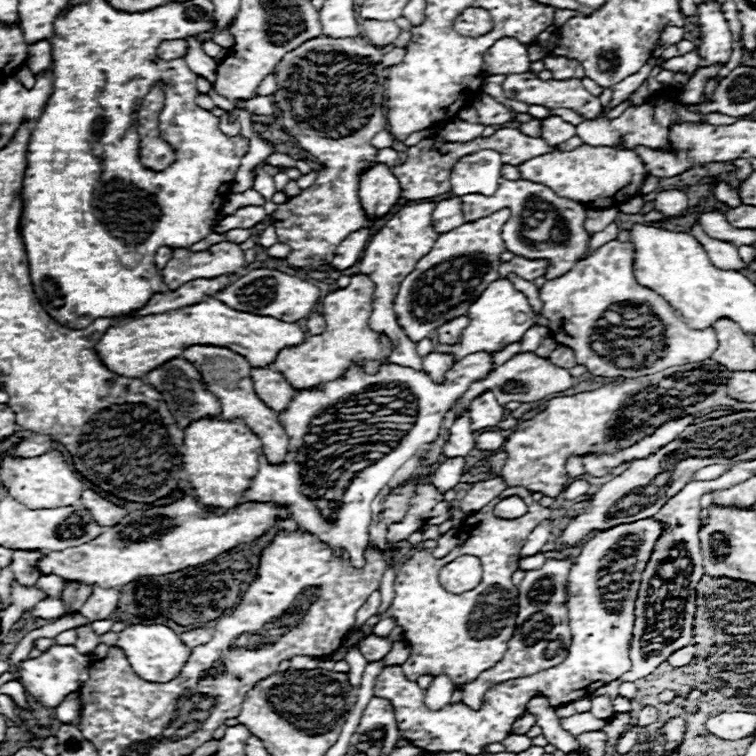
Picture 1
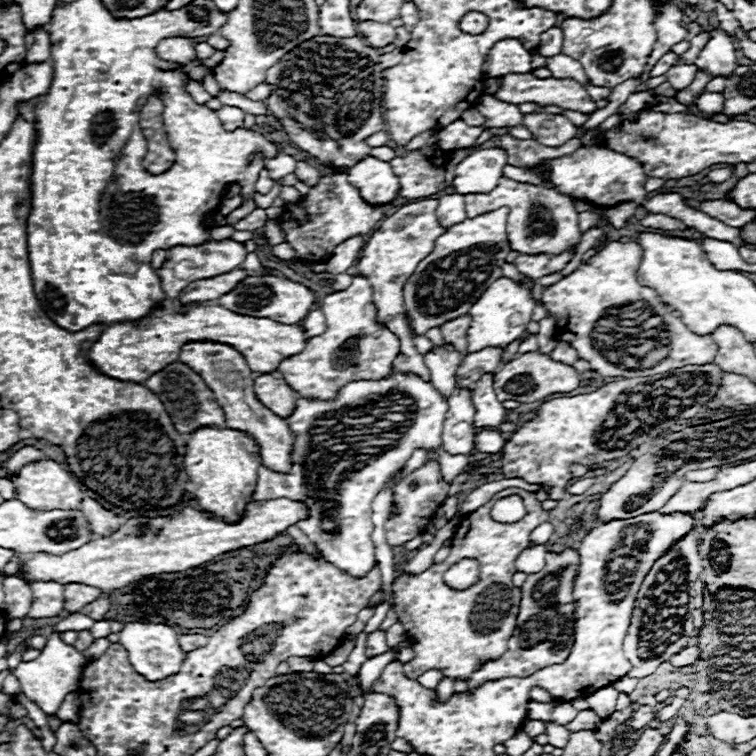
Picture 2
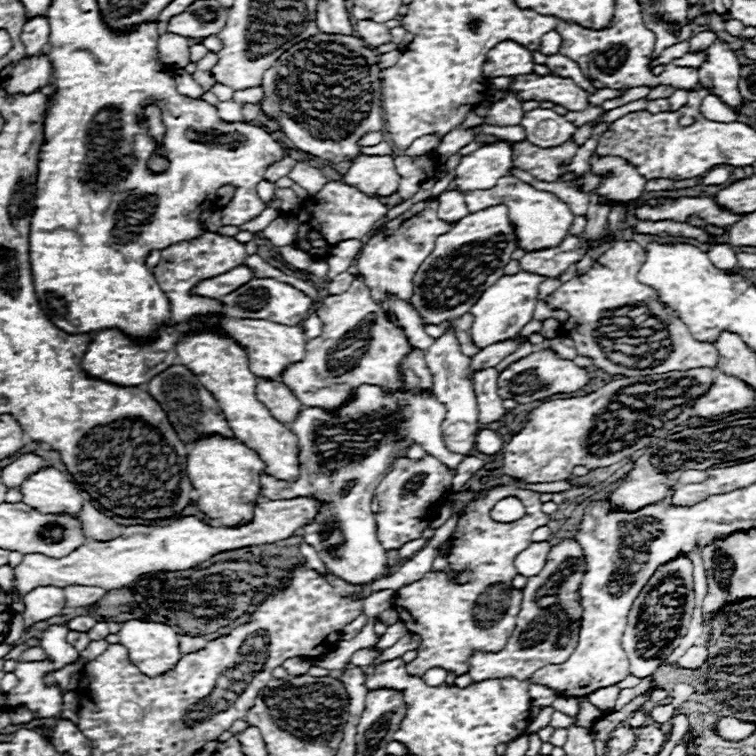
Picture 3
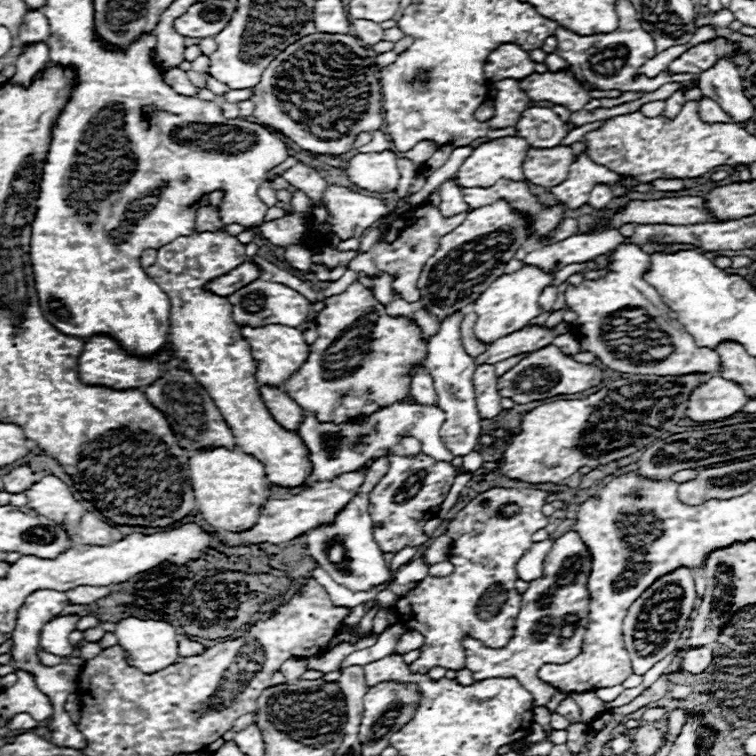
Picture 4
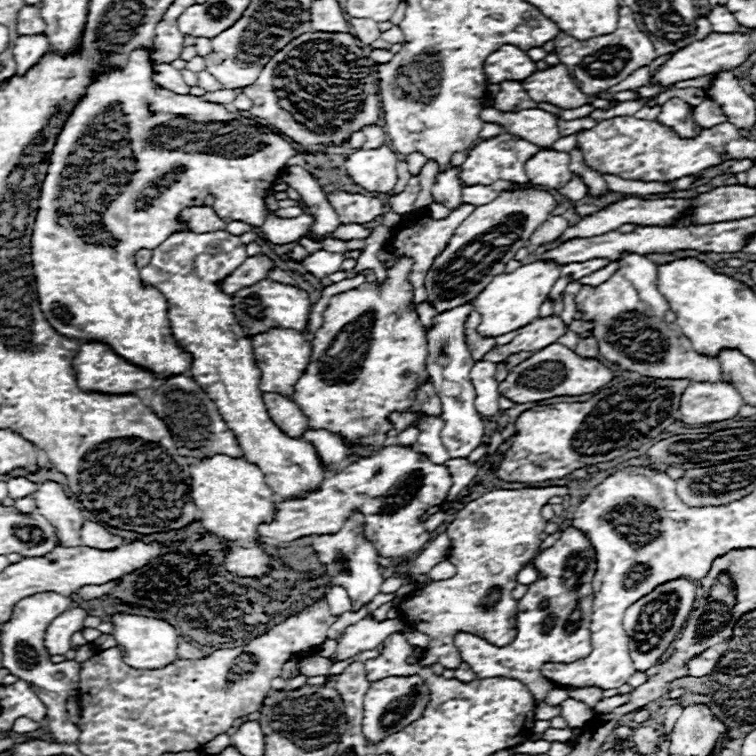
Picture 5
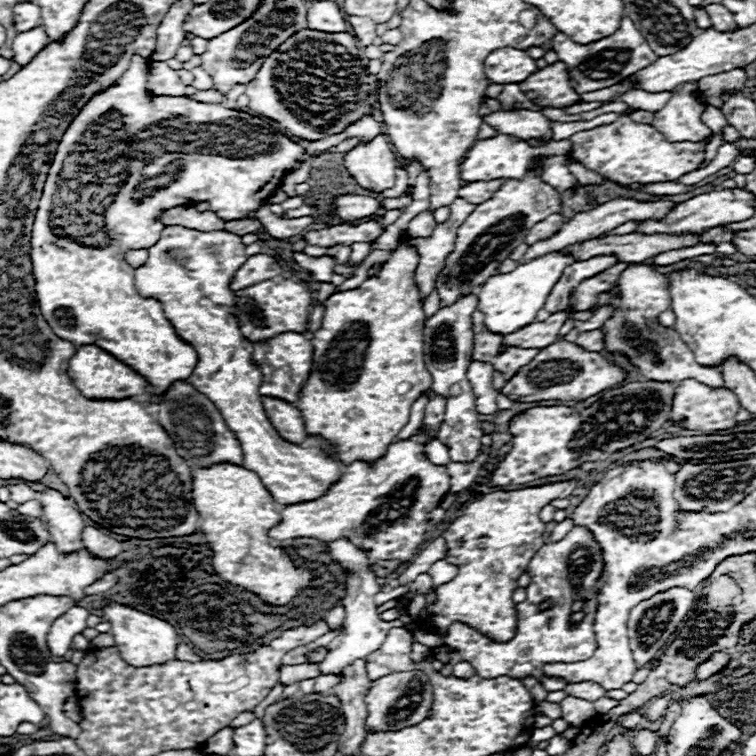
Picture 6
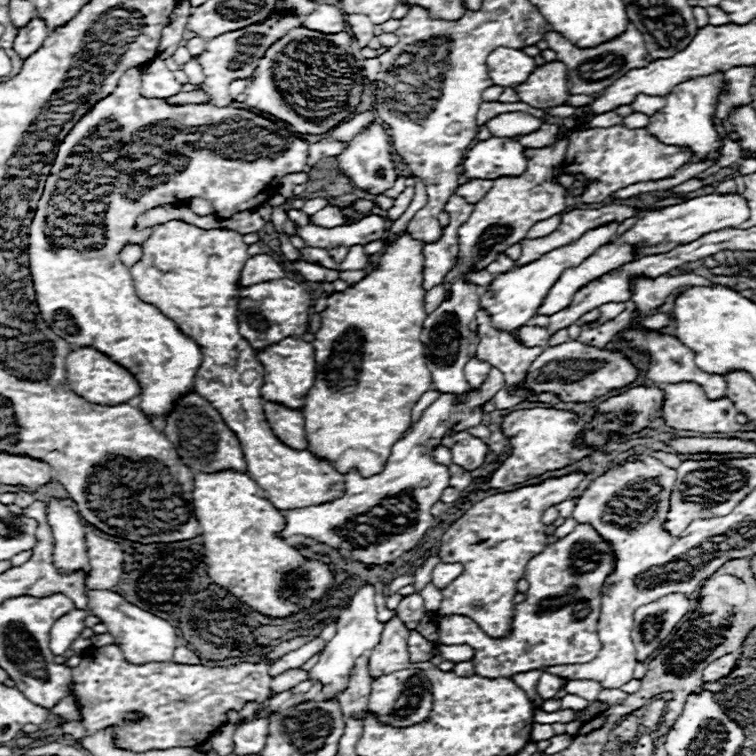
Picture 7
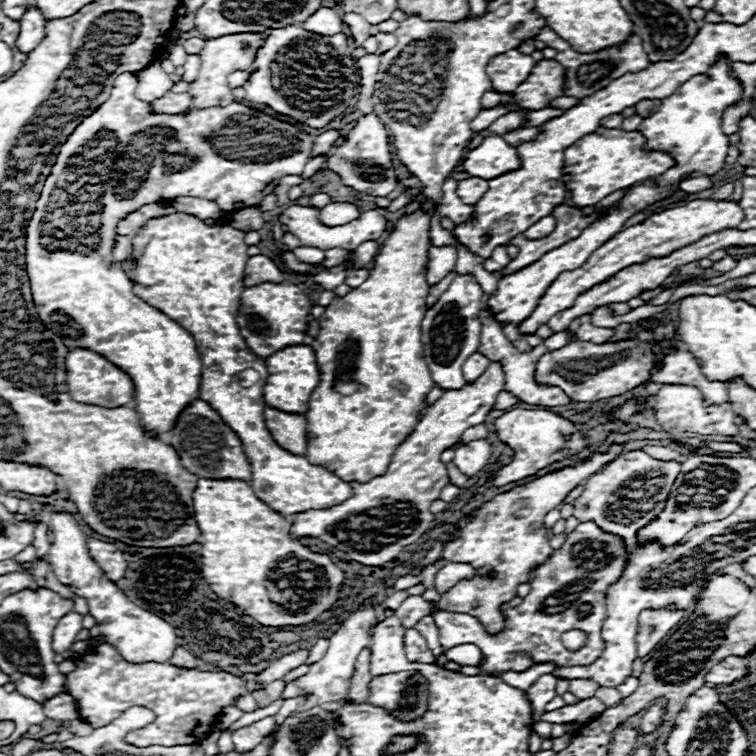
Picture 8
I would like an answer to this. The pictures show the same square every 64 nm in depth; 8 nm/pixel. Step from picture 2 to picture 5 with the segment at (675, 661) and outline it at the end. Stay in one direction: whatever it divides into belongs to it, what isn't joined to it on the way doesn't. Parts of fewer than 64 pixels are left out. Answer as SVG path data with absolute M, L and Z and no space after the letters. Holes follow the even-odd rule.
M722 644L722 646L718 646L718 648L714 648L714 650L706 650L706 654L700 654L698 658L694 658L694 660L690 662L690 676L702 678L702 676L712 674L714 668L716 668L716 664L718 664L718 660L720 660L726 652L730 652L730 650L728 650L726 644Z

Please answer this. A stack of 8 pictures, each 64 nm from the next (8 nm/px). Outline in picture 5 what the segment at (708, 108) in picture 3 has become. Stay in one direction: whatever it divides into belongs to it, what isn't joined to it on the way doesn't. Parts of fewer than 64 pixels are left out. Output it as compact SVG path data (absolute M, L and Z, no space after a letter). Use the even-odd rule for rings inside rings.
M704 100L702 104L696 106L696 122L704 128L712 128L712 126L718 126L718 124L728 122L728 120L716 102Z

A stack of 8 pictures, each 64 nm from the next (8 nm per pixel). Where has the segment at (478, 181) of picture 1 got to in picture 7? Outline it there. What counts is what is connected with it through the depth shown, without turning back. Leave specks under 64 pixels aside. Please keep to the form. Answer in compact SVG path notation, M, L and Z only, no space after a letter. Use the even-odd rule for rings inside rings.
M488 138L478 142L472 150L466 152L462 168L464 168L464 176L466 178L482 178L482 180L494 180L500 176L514 176L514 174L522 174L526 170L526 158L522 154L524 146L518 142L512 142L512 138Z

